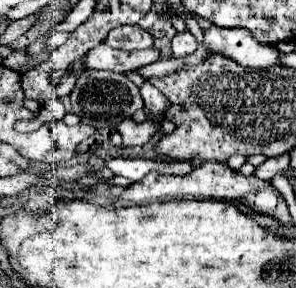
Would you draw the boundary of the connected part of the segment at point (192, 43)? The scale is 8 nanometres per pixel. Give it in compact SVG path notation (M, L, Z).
M190 31L186 33L178 33L174 39L172 39L172 55L174 57L182 57L182 55L188 55L196 49L196 39Z

